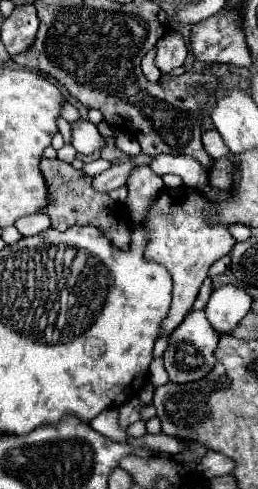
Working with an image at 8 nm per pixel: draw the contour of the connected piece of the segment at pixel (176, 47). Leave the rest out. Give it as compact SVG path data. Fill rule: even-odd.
M168 31L158 43L156 43L156 59L154 65L158 65L158 69L162 73L170 73L176 67L182 67L186 61L188 49L184 43L184 37L176 31Z

